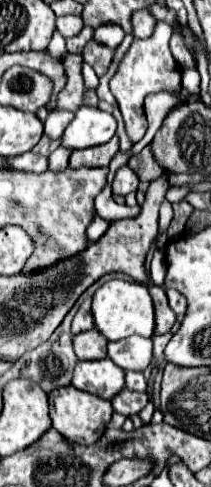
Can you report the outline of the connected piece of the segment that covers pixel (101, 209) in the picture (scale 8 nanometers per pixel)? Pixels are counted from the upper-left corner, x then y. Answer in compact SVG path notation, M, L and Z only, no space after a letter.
M104 187L102 195L98 195L96 199L96 213L104 221L114 221L114 219L124 219L124 217L136 217L140 213L140 205L138 207L118 205L110 195L110 187Z

